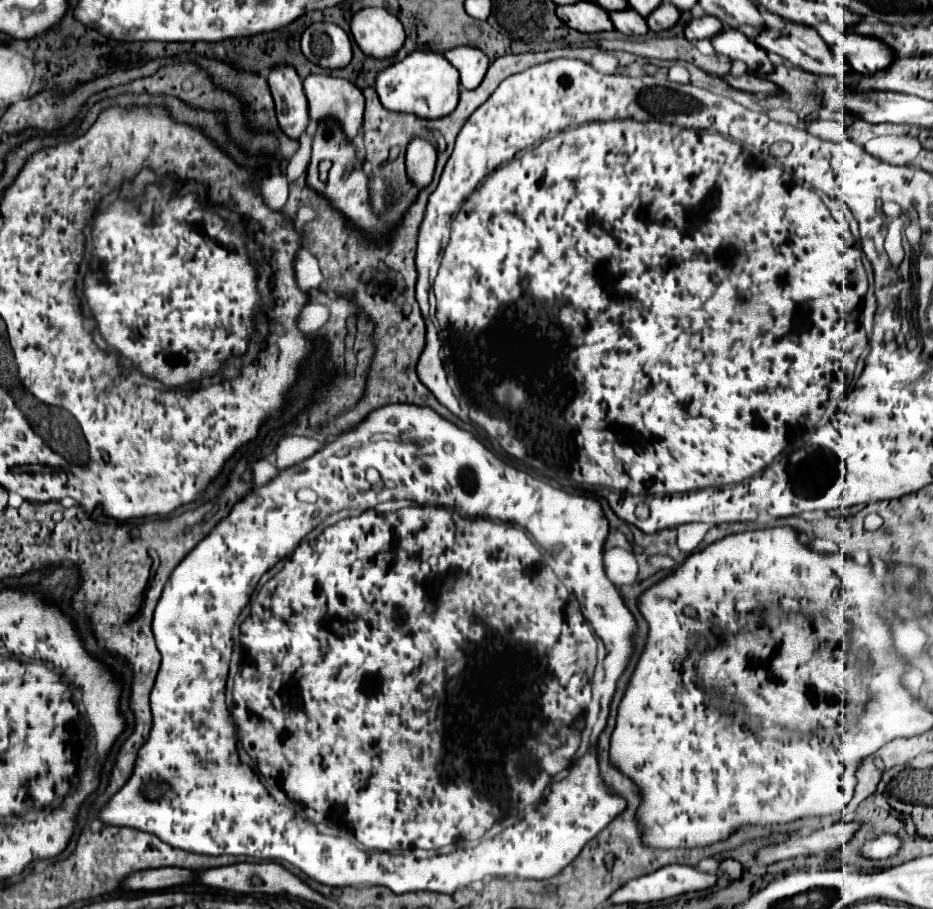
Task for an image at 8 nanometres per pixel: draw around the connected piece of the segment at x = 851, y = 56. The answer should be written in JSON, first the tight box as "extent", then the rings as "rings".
{"extent":[829,32,893,76],"rings":[[[839,32],[835,44],[831,44],[829,48],[833,54],[843,54],[855,72],[867,76],[885,70],[893,60],[893,52],[887,44],[879,42],[877,38],[859,36],[859,34]]]}

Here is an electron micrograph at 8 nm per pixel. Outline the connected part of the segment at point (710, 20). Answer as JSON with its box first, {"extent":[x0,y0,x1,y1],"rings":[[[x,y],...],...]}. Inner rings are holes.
{"extent":[683,14,723,40],"rings":[[[705,14],[703,18],[693,18],[691,22],[687,22],[683,32],[685,32],[687,40],[701,40],[701,38],[711,38],[711,36],[719,34],[721,28],[723,26],[715,16]]]}

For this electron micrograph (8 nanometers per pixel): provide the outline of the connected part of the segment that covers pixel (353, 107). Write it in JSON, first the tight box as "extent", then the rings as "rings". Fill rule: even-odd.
{"extent":[303,74,365,138],"rings":[[[309,74],[303,80],[303,90],[313,120],[335,116],[349,138],[357,134],[357,128],[363,122],[365,98],[353,82],[325,74]]]}

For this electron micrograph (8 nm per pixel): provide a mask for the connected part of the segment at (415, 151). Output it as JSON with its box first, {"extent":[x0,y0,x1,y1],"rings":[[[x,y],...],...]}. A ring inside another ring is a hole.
{"extent":[407,138,437,188],"rings":[[[413,138],[409,142],[409,146],[407,146],[407,174],[409,174],[409,180],[417,188],[423,188],[431,182],[433,172],[435,172],[435,162],[437,162],[437,152],[429,140]]]}

